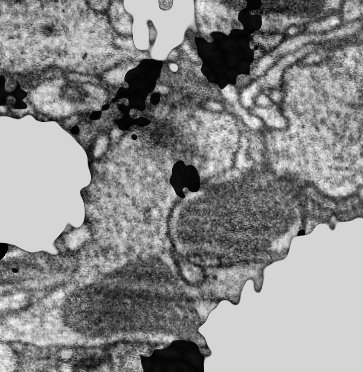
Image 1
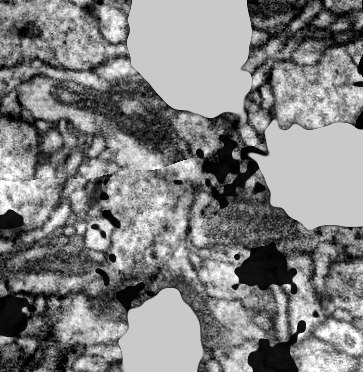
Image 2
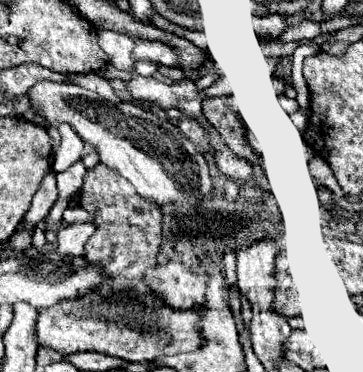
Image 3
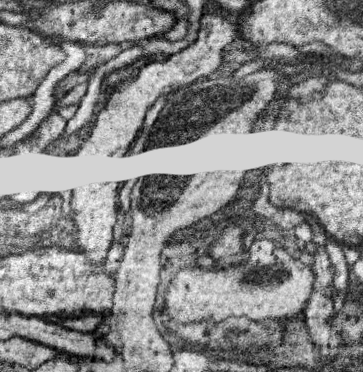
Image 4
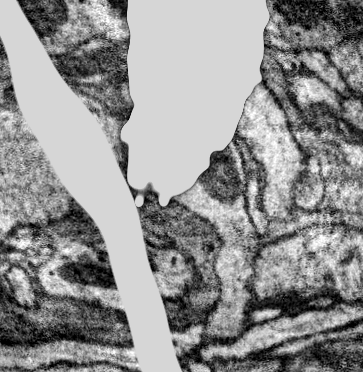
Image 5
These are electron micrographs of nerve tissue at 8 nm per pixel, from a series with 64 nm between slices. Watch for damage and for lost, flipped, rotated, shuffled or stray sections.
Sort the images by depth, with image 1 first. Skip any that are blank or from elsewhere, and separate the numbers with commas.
1, 2, 3, 4, 5

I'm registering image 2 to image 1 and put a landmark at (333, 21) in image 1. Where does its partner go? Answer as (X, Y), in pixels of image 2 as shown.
(317, 23)

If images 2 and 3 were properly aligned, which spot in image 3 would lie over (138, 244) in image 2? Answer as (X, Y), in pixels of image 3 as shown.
(114, 249)

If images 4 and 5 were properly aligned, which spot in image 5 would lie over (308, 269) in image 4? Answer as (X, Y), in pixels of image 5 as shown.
(32, 271)

